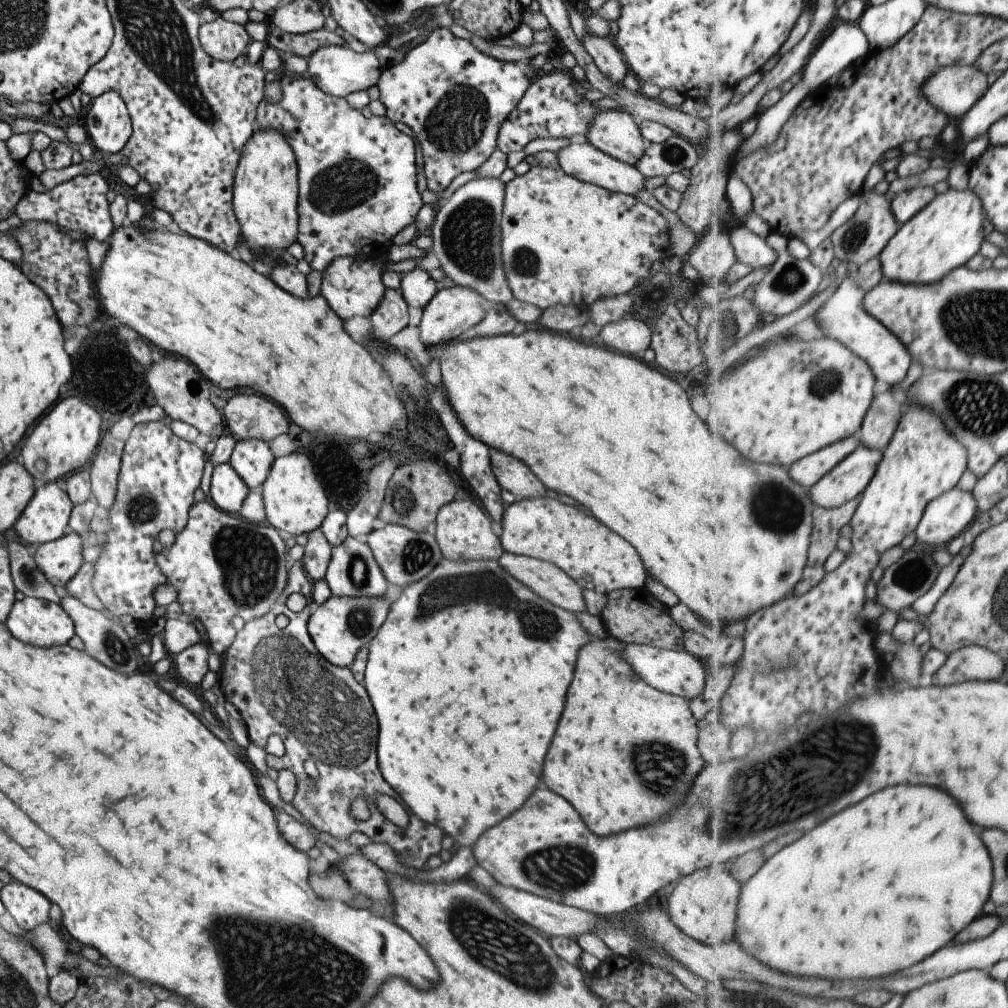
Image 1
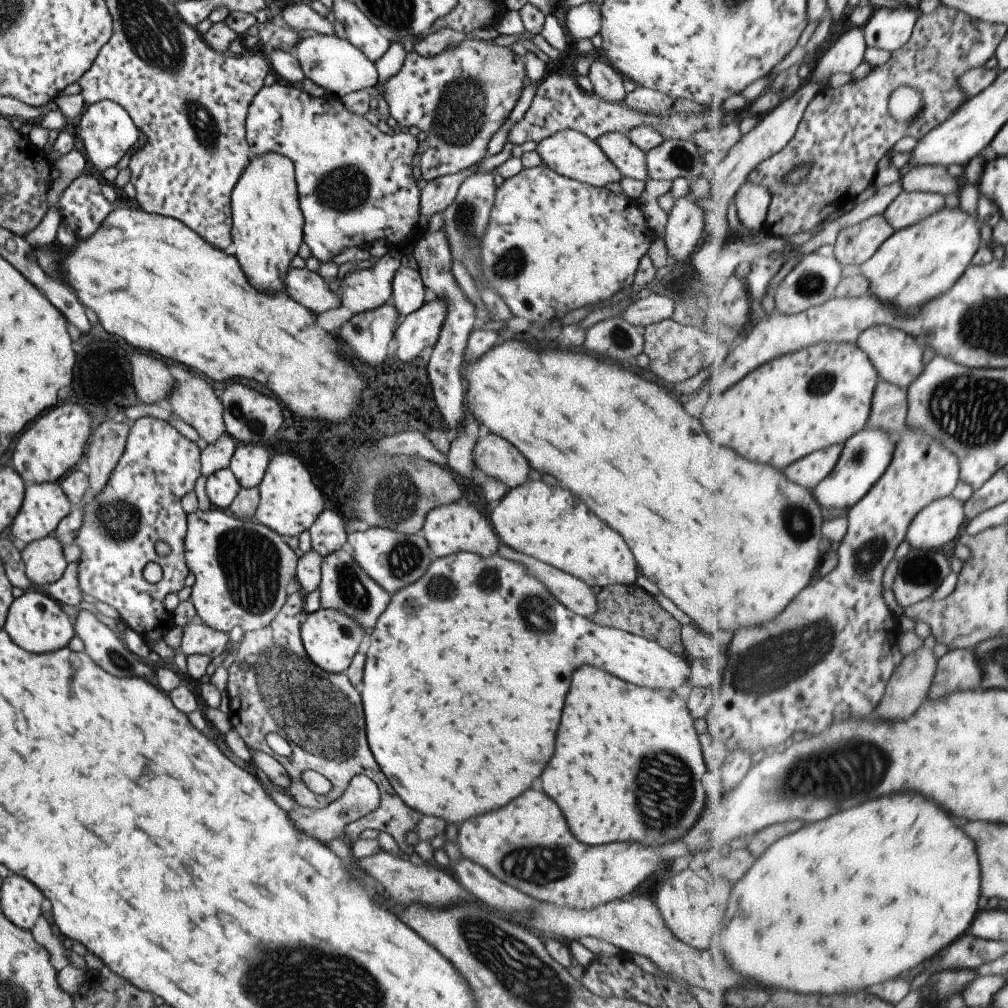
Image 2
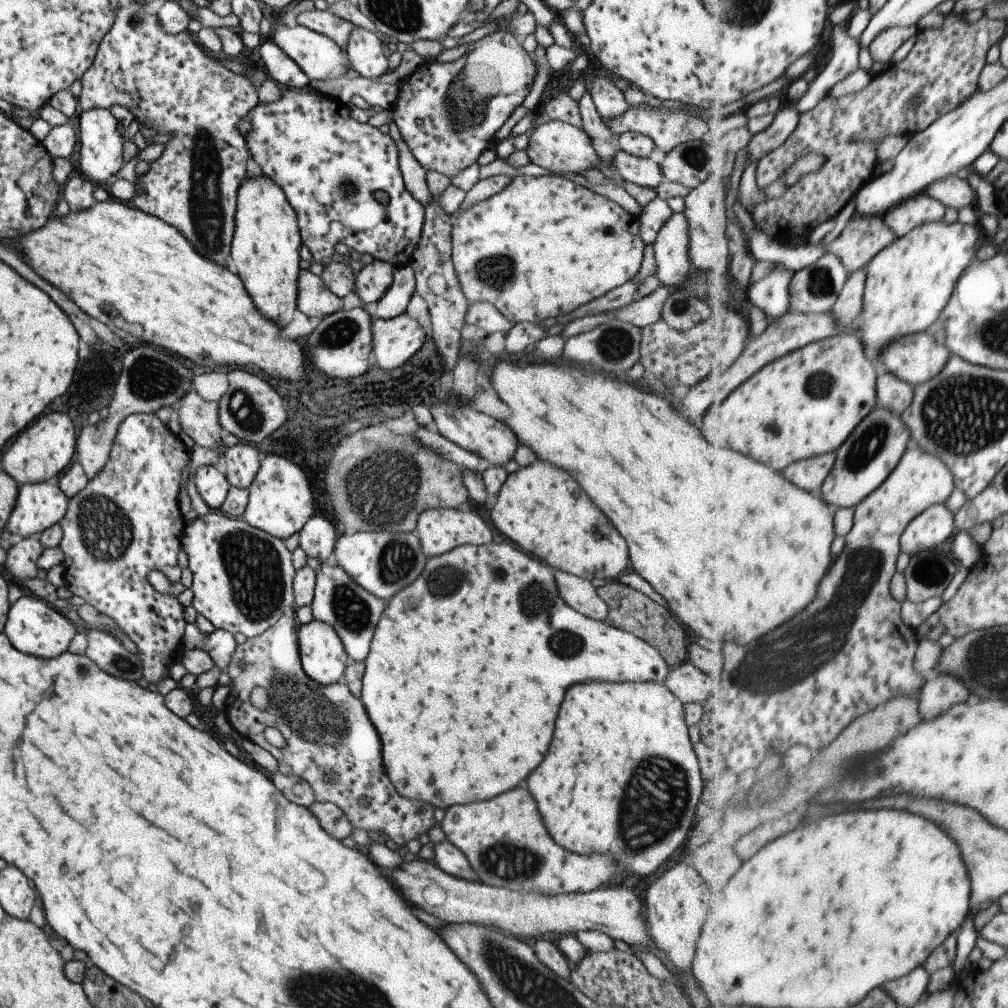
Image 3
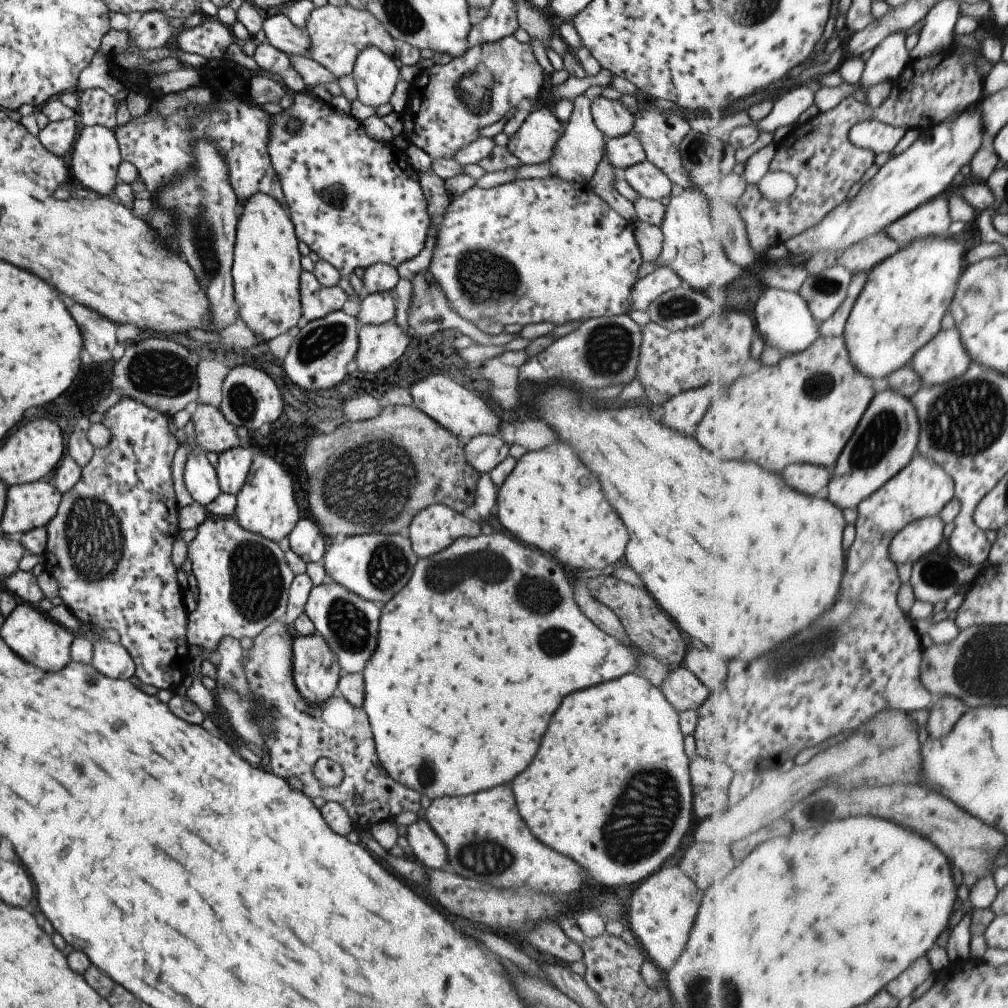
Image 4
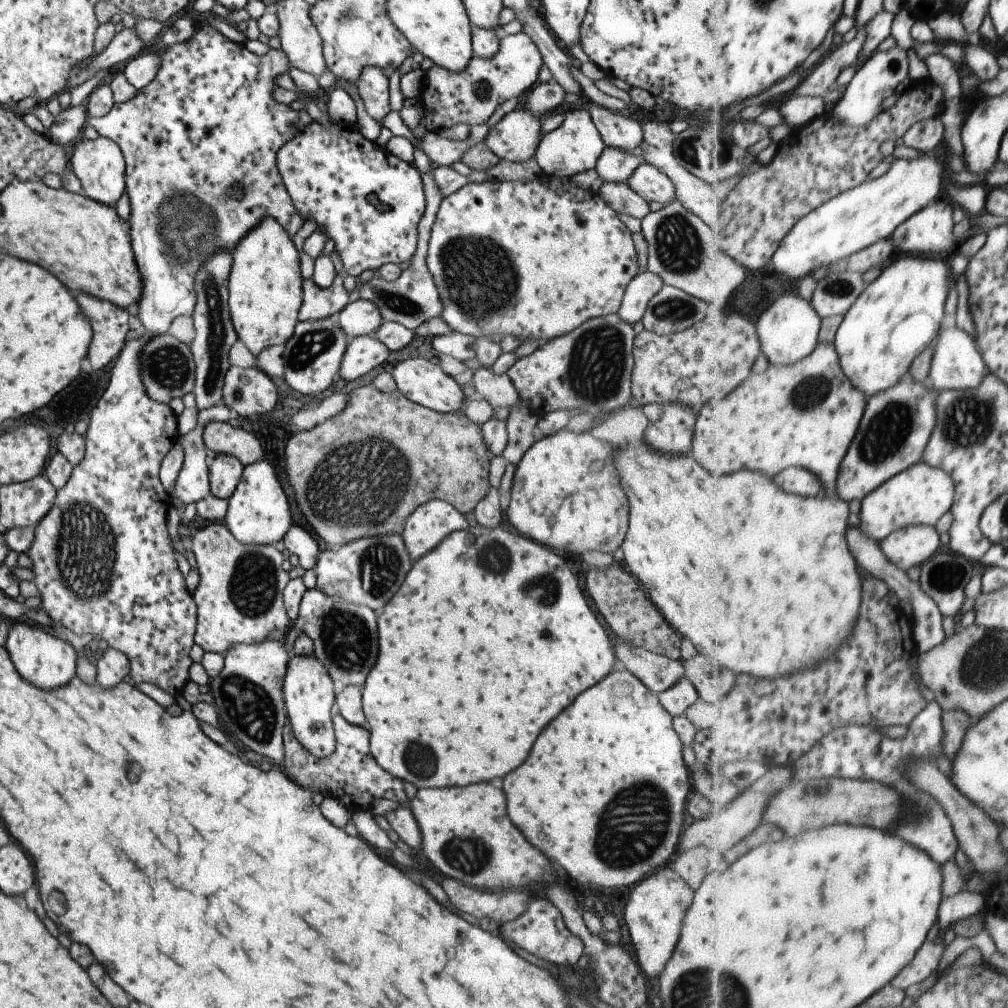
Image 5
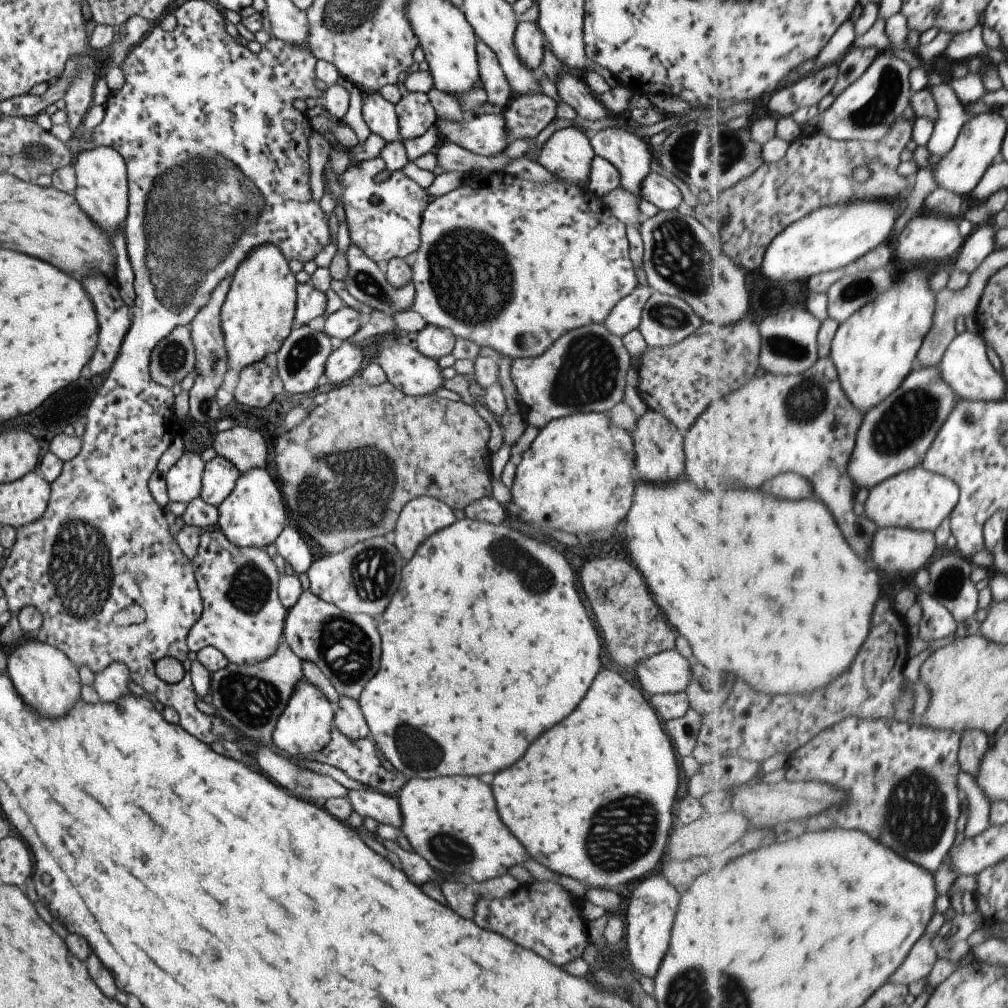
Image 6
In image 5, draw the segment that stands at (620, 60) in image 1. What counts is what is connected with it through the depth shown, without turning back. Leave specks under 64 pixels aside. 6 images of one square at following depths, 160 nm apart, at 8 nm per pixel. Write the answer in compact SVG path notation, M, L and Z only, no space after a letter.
M591 104L588 114L597 130L604 147L614 147L635 153L642 140L639 122L615 112Z

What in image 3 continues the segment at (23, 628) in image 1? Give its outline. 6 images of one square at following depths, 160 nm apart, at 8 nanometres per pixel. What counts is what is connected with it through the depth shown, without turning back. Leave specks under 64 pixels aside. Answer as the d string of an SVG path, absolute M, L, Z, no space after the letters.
M21 596L7 610L4 630L1 632L15 650L41 659L53 659L67 651L75 636L75 628L58 610L35 596Z

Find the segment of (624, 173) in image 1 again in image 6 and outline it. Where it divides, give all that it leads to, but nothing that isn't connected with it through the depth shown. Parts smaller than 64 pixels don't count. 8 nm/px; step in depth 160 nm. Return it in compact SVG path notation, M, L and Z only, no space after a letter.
M501 112L466 117L461 122L436 118L433 125L437 129L437 136L477 156L496 156L510 143L507 142L507 130Z

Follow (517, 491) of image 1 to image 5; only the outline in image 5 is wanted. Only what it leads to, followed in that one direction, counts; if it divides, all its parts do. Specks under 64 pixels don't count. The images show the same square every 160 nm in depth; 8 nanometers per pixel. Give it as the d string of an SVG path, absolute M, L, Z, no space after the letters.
M403 358L401 362L397 362L391 368L390 374L397 386L396 390L414 404L437 413L454 414L462 412L464 408L464 404L462 405L461 402L465 398L459 384L456 384L451 377L443 374L439 365L431 364L426 359Z

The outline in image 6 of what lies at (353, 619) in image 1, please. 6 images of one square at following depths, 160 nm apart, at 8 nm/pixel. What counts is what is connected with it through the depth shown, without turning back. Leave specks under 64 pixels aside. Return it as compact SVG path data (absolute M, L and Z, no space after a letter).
M306 681L297 682L285 709L275 722L271 742L291 758L297 759L297 756L303 757L312 752L320 752L330 742L333 728L332 712L333 708L327 702L327 698L319 694L319 690L313 684Z

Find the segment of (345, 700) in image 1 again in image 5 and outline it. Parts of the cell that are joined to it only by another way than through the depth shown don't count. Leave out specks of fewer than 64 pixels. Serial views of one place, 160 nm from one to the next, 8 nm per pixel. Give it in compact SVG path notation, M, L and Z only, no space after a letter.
M333 711L332 728L335 747L327 757L316 758L305 750L289 732L289 722L283 726L281 735L284 758L277 768L294 784L303 790L321 790L345 806L349 813L369 811L373 800L389 800L401 807L409 807L409 799L403 791L403 781L388 774L371 756L366 728L347 724L339 713Z

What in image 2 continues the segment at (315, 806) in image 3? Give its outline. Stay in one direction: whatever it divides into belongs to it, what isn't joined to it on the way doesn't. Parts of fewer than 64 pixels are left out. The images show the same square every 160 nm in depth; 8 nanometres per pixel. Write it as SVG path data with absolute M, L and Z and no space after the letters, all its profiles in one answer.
M353 775L345 790L339 795L339 798L330 802L326 807L308 809L296 805L286 813L291 824L299 832L310 836L316 841L325 843L333 840L333 838L345 841L347 838L344 836L344 826L351 821L372 813L378 805L378 800L378 788L375 783L365 775Z

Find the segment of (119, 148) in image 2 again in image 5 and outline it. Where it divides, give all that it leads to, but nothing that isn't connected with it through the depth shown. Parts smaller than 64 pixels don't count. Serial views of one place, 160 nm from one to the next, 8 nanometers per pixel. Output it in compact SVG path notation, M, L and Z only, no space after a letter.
M88 133L71 152L69 164L73 175L80 183L82 195L89 199L114 208L121 194L125 192L125 162L117 144L109 138Z

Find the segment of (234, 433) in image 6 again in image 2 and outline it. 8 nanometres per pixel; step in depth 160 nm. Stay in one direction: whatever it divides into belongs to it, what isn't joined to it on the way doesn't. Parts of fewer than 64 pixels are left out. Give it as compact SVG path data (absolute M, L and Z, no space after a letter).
M189 375L187 380L175 380L165 399L172 416L191 426L207 445L226 433L220 400L201 378Z

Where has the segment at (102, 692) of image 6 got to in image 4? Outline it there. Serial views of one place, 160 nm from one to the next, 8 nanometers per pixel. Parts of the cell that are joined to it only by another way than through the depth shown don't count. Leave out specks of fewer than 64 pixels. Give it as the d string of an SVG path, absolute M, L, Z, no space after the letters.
M95 640L90 665L99 674L112 679L127 679L134 672L134 662L121 643Z

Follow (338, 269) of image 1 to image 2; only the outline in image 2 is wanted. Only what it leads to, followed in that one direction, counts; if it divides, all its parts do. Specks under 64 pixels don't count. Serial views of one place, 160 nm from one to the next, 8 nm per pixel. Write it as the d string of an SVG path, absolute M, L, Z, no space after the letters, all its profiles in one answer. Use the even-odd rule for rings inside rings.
M475 162L473 166L461 170L461 172L455 172L455 174L449 174L445 176L439 176L439 178L433 178L433 180L426 181L421 190L419 212L420 216L433 216L437 212L442 212L447 206L454 201L456 192L459 185L469 175L475 173L480 162ZM389 250L373 266L360 266L345 274L339 290L340 306L359 314L389 302L393 274L403 254L402 250Z

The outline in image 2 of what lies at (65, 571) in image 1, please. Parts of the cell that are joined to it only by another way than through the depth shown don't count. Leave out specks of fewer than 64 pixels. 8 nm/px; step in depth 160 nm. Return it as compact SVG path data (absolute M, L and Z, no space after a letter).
M53 533L42 539L26 544L20 552L24 571L33 586L47 586L61 578L68 563L61 550L63 544Z

